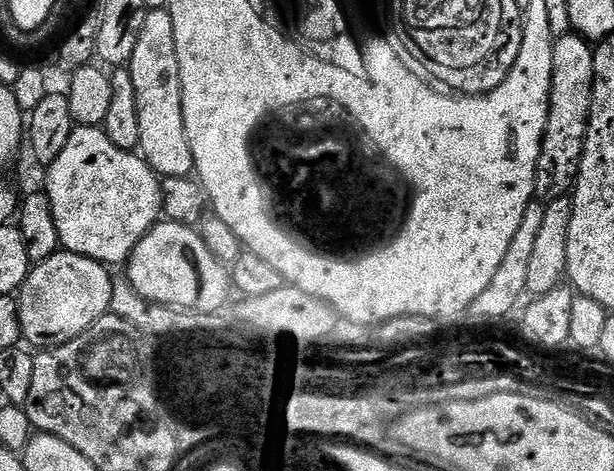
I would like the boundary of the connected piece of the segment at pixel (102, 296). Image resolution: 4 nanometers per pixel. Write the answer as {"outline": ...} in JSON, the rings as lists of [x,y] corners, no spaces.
{"outline":[[[65,251],[56,252],[48,259],[37,262],[26,276],[26,282],[16,294],[22,341],[38,351],[55,349],[57,345],[68,343],[84,331],[88,331],[88,327],[92,327],[92,323],[96,323],[111,312],[110,304],[112,303],[115,278],[110,277],[110,273],[111,270],[101,261],[93,261],[84,255]]]}

